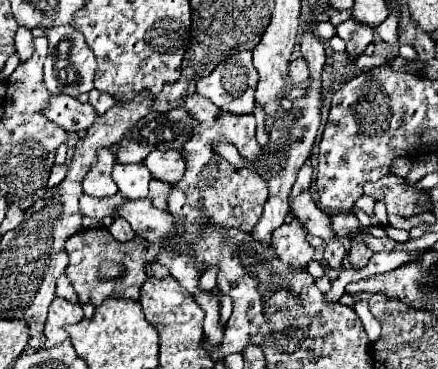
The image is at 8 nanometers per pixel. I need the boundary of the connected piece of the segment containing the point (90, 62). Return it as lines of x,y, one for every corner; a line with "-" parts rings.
63,24
59,28
47,30
47,40
49,40
49,54
45,60
47,90
51,94
67,94
73,98
77,98
83,92
89,92
93,88
93,74
97,64
83,34
79,34
79,30
75,30
71,24

